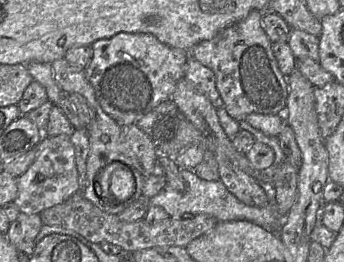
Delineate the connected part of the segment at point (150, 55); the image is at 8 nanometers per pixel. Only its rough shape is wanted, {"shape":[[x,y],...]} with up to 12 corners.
{"shape":[[120,32],[85,75],[122,126],[170,99],[189,51]]}

